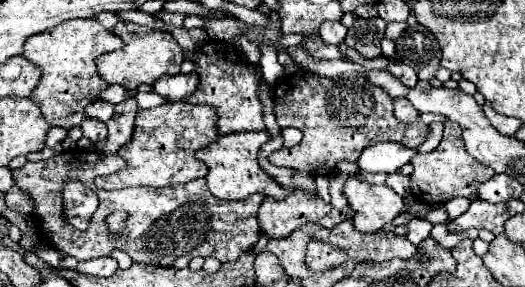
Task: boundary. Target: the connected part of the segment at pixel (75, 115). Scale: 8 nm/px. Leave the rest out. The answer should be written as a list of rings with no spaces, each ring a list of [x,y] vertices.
[[[80,18],[76,22],[64,22],[64,26],[56,26],[56,30],[46,30],[28,38],[24,44],[24,56],[42,68],[42,78],[36,90],[32,92],[32,100],[38,102],[44,118],[50,126],[74,128],[80,126],[84,118],[84,106],[92,104],[100,98],[100,94],[108,88],[108,84],[96,74],[96,58],[106,52],[120,50],[124,40],[110,30],[106,30],[96,18]]]

